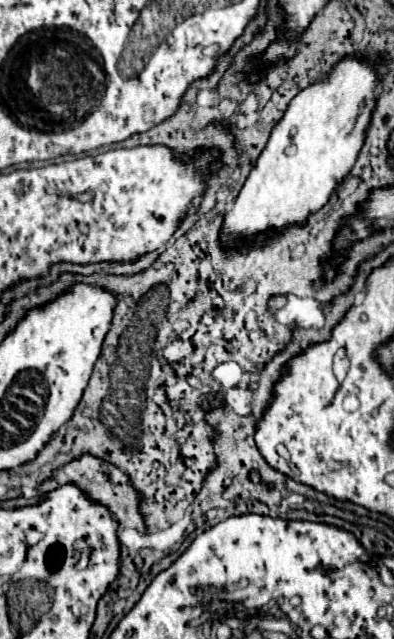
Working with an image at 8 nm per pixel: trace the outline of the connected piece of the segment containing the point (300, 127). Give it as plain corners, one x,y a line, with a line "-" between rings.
344,59
324,81
306,87
290,101
234,207
224,217
222,245
234,245
240,237
252,239
270,227
282,229
292,223
304,223
308,213
326,205
358,157
374,107
376,85
376,71
370,63

